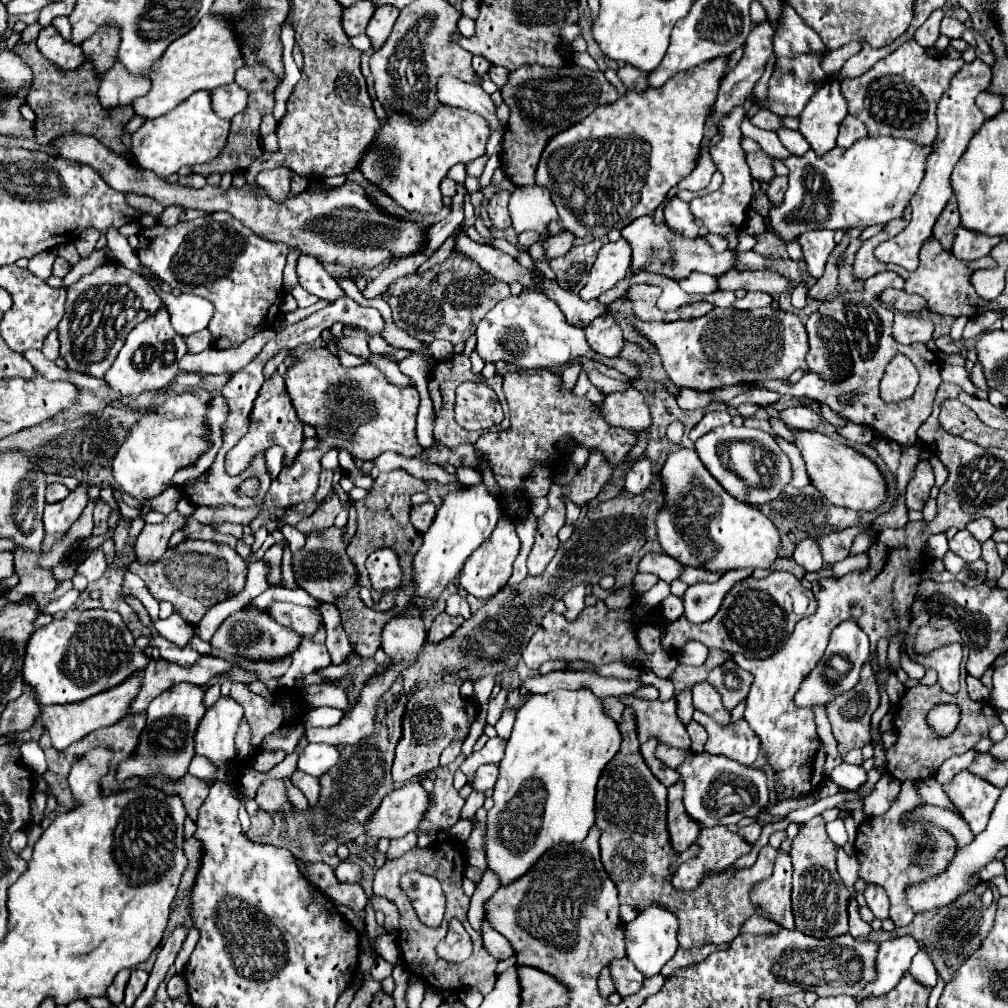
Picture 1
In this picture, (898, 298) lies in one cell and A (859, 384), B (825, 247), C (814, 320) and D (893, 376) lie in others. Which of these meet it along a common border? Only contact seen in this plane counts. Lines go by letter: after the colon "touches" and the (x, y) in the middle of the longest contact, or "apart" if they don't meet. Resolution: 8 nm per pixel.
A: touches (884, 290)
B: apart
C: apart
D: apart

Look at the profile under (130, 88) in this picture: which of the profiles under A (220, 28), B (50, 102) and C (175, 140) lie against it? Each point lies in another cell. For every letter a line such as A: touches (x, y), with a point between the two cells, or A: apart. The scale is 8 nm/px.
A: touches (146, 92)
B: touches (100, 102)
C: apart

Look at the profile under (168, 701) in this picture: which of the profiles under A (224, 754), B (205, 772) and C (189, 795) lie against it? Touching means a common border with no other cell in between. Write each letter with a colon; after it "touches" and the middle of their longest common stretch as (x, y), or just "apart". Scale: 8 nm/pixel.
A: touches (195, 732)
B: touches (189, 763)
C: touches (172, 781)

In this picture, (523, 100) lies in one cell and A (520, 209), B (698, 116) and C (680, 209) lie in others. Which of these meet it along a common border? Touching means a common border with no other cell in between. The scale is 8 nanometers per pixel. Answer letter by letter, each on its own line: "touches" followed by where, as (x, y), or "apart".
A: touches (526, 185)
B: touches (564, 130)
C: apart

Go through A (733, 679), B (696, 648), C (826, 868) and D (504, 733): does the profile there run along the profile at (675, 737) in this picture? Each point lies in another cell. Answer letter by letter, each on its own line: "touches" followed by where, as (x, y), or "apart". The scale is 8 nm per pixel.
A: apart
B: apart
C: apart
D: apart

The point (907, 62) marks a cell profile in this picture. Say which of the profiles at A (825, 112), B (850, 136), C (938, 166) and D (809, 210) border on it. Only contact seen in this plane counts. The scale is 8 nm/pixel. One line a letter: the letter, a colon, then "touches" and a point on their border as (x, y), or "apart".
A: touches (844, 97)
B: touches (862, 121)
C: touches (940, 100)
D: touches (901, 137)

